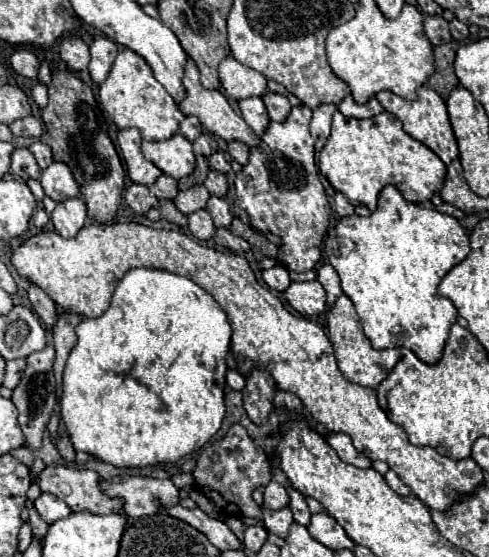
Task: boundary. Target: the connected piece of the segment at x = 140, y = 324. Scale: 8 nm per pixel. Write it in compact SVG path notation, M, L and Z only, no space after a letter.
M152 268L128 270L114 290L110 308L102 316L86 318L76 326L78 342L72 348L66 368L64 368L62 398L60 398L60 418L68 430L74 450L92 454L94 458L106 464L112 464L116 468L144 468L144 466L154 466L154 464L178 462L182 456L202 448L220 430L220 424L224 418L224 386L226 386L224 376L226 376L226 354L230 348L230 334L232 334L232 328L226 320L224 310L212 300L208 292L204 292L190 278L176 276L166 270L152 270Z

